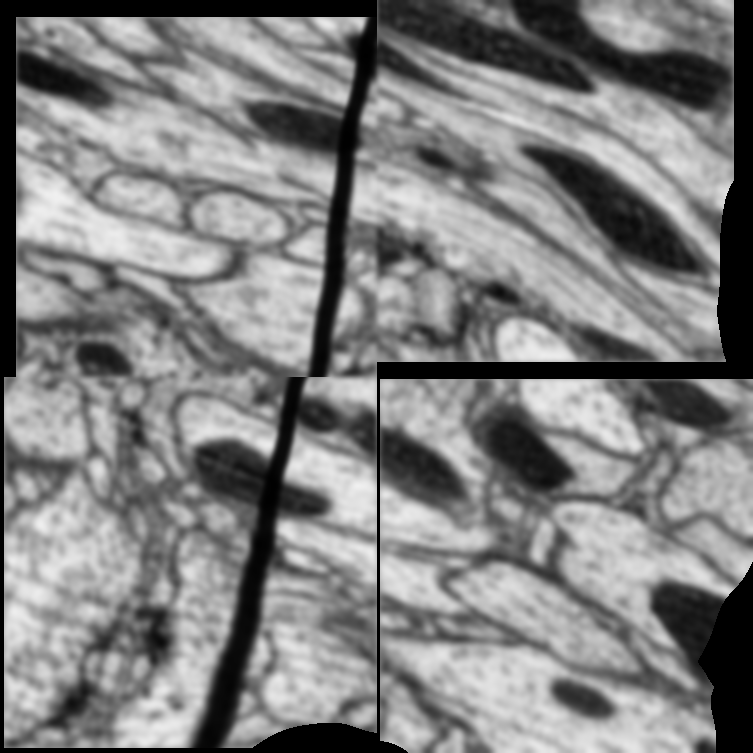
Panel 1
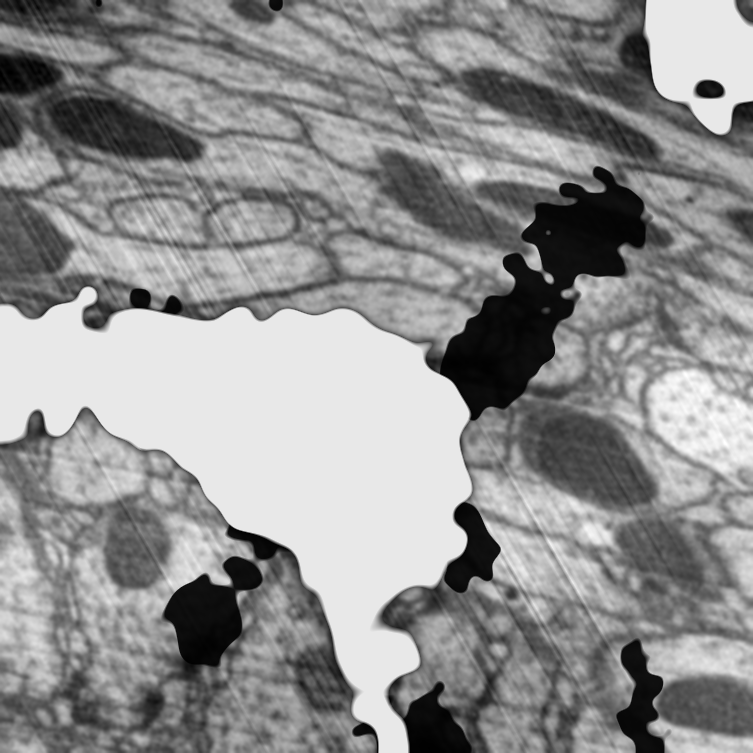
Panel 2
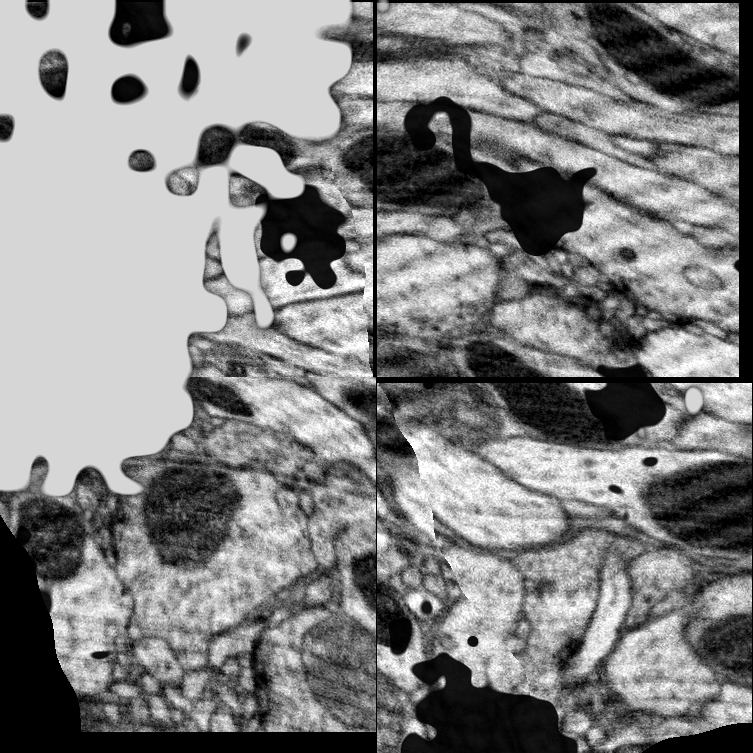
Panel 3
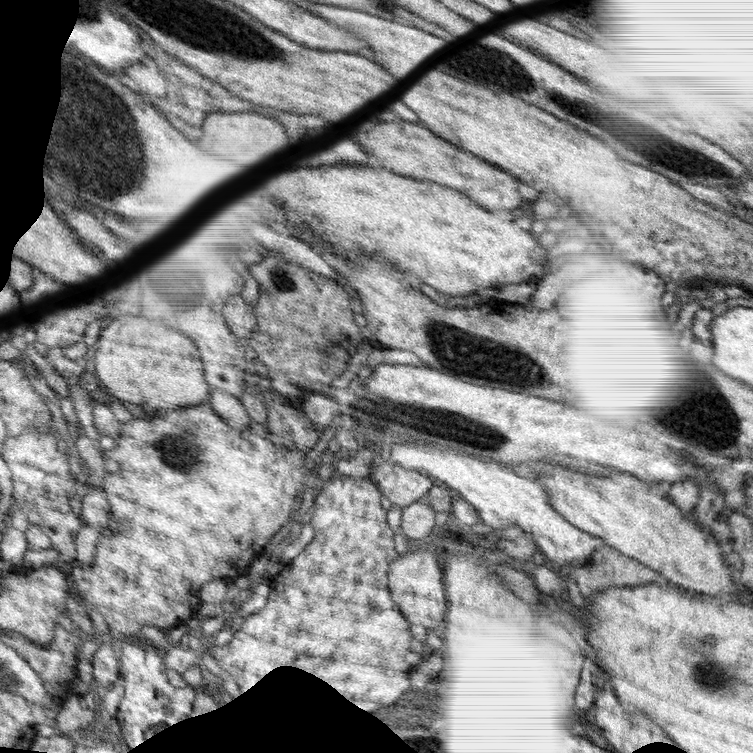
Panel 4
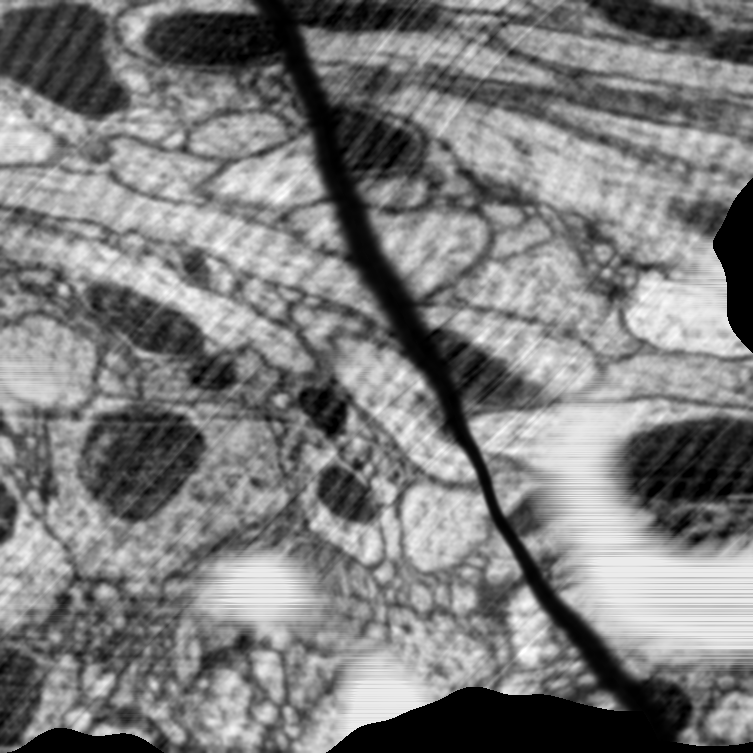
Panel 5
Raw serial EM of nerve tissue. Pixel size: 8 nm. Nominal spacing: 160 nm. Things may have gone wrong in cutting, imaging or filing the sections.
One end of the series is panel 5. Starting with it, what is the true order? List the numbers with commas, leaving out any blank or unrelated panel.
5, 3, 2, 4, 1

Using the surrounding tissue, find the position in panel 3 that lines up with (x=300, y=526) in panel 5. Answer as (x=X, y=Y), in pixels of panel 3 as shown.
(x=324, y=597)

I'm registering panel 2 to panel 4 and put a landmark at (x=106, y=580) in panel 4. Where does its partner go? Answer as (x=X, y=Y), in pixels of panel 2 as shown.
(x=74, y=707)

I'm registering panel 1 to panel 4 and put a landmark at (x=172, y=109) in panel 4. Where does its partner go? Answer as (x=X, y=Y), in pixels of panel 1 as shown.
(x=79, y=168)

